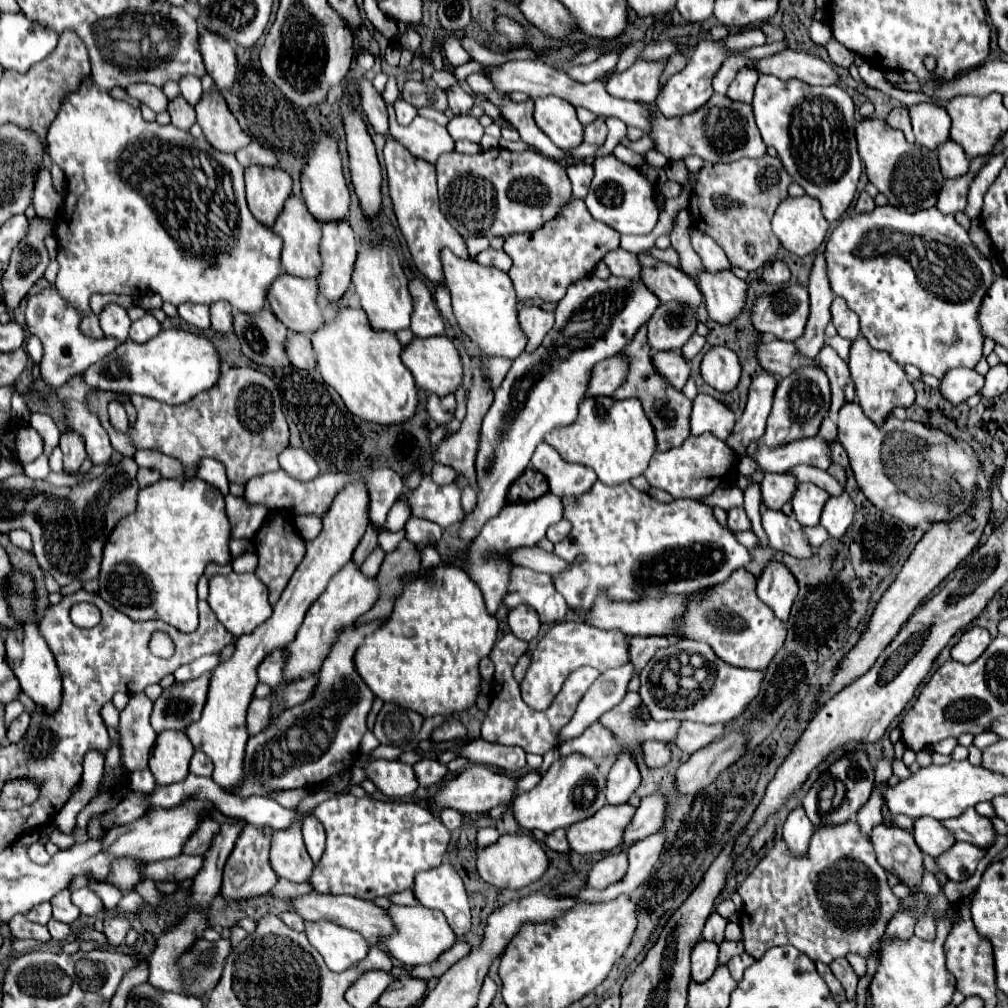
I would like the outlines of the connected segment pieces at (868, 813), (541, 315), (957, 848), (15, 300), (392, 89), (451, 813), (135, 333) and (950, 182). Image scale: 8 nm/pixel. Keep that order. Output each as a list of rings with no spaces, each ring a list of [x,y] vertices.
[[[873,789],[872,791],[872,797],[870,797],[870,801],[860,809],[860,813],[858,813],[858,825],[860,827],[860,830],[864,834],[870,834],[872,829],[874,828],[874,825],[878,825],[882,819],[882,815],[880,815],[880,789],[876,791],[876,789]]]
[[[522,305],[520,327],[528,335],[528,345],[526,345],[528,353],[540,345],[540,341],[544,339],[548,329],[552,329],[552,325],[554,325],[554,313],[552,311],[544,311],[538,305]]]
[[[954,843],[948,851],[934,857],[938,869],[946,873],[952,881],[966,881],[976,871],[978,861],[984,857],[984,849],[972,843]]]
[[[30,219],[30,231],[20,241],[20,245],[12,251],[10,265],[2,275],[4,303],[8,313],[12,313],[20,301],[28,295],[30,287],[44,275],[48,267],[48,253],[44,247],[44,237],[52,235],[50,221]]]
[[[390,77],[390,79],[388,79],[388,85],[386,85],[384,93],[382,93],[382,97],[384,97],[384,101],[386,101],[386,103],[394,103],[394,101],[398,99],[398,95],[400,95],[400,85],[398,85],[398,79]]]
[[[444,809],[442,815],[440,815],[440,819],[442,819],[442,823],[444,823],[450,831],[456,831],[456,829],[462,825],[462,815],[460,815],[458,811],[454,811],[454,809]]]
[[[146,313],[142,319],[134,321],[130,327],[130,339],[136,343],[146,343],[152,337],[156,337],[158,333],[160,333],[160,323],[150,313]]]
[[[976,157],[976,161],[970,161],[970,169],[964,177],[958,179],[946,179],[938,197],[936,207],[942,213],[956,213],[962,211],[966,207],[966,199],[968,199],[968,189],[972,179],[978,175],[978,171],[990,161],[992,157]]]

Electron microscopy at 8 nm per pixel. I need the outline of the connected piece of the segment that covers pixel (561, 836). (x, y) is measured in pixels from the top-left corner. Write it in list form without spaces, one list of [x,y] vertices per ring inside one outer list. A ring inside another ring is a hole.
[[[558,829],[554,833],[550,833],[546,837],[546,845],[554,851],[562,851],[562,853],[568,853],[570,847],[568,847],[568,841],[566,841],[566,829]]]

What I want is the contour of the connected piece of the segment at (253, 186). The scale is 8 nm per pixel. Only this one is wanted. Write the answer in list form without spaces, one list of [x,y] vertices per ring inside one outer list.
[[[252,165],[246,169],[246,199],[252,215],[272,227],[280,215],[286,197],[292,191],[292,179],[278,167]]]

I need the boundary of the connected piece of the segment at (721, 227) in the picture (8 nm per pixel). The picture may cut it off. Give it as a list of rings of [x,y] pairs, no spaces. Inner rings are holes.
[[[770,155],[760,159],[740,159],[734,163],[704,163],[696,177],[696,185],[688,203],[692,225],[700,225],[700,229],[724,249],[734,267],[752,273],[768,265],[772,257],[778,257],[780,241],[772,233],[770,221],[780,201],[788,197],[790,181],[792,179],[786,173],[782,161]],[[746,243],[754,245],[754,257],[746,253]]]

